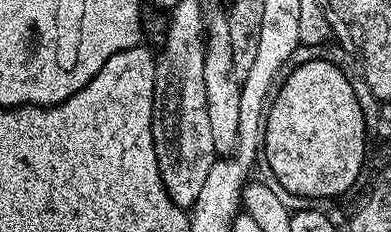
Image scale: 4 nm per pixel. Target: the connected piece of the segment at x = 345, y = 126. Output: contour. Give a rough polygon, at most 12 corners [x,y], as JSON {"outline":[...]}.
{"outline":[[289,69],[264,121],[283,193],[351,191],[363,172],[352,86]]}

